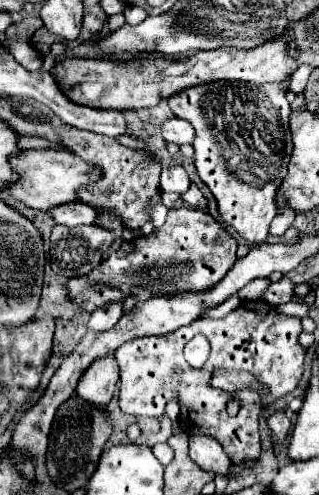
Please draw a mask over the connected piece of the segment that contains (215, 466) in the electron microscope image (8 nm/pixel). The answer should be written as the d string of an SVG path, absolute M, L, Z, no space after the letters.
M190 438L190 458L208 472L214 472L218 476L228 476L230 472L230 458L224 452L224 448L220 446L220 442L216 442L214 438Z

